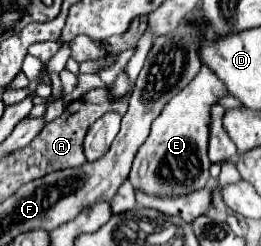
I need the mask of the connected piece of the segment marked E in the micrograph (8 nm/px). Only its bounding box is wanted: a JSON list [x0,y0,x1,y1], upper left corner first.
[131,64,227,194]

